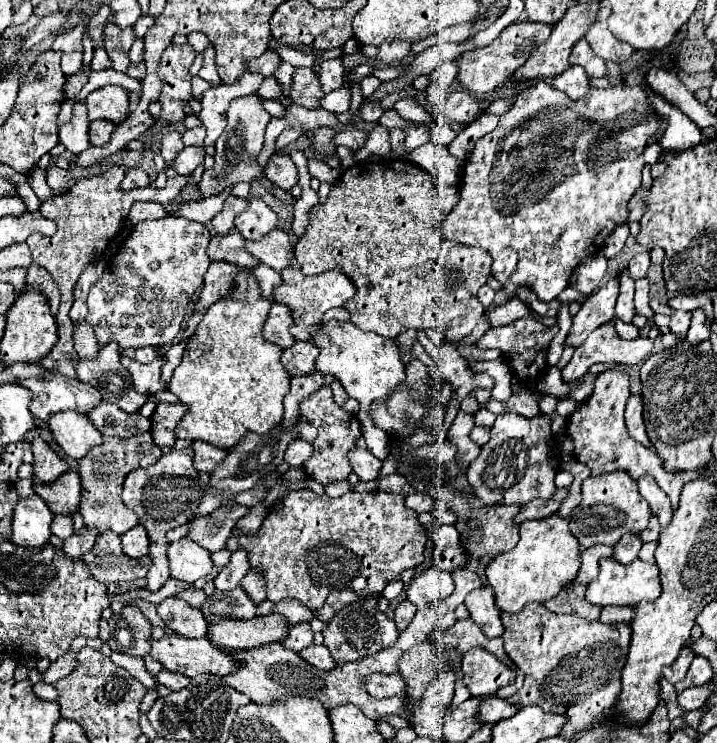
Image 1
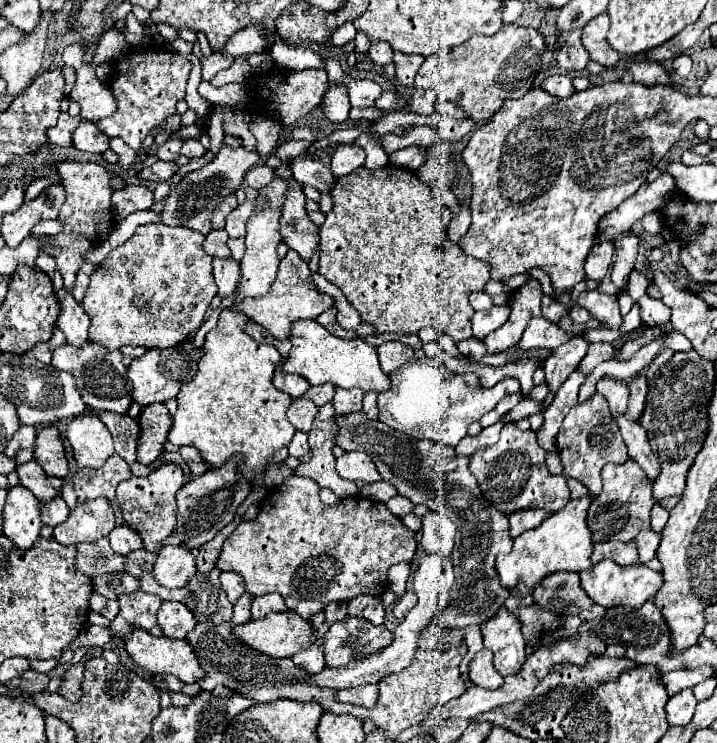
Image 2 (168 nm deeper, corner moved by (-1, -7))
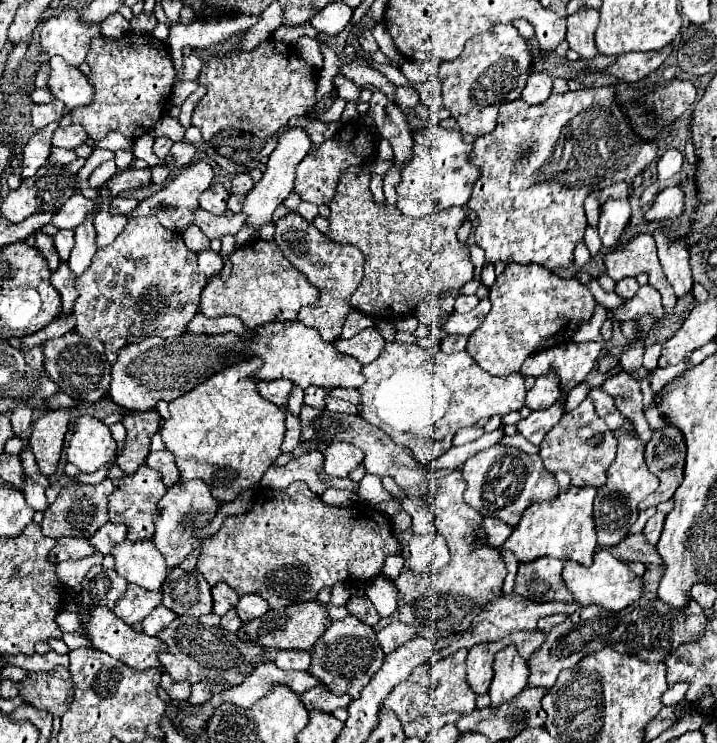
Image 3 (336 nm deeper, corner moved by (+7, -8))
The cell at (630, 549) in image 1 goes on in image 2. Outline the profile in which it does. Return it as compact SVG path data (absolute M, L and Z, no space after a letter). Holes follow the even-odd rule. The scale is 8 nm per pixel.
M651 527L647 531L641 531L641 535L635 537L637 549L641 551L641 563L647 563L649 559L655 557L655 551L659 547L659 541L661 541L661 535L657 531L653 531Z

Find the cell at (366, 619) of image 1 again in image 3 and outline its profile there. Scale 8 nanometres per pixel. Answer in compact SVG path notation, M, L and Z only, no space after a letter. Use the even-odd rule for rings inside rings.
M347 616L343 620L331 622L323 636L317 640L317 644L311 650L309 672L317 676L331 692L345 692L357 698L365 684L371 680L371 676L381 668L383 658L385 654L377 644L375 630L363 624L357 616Z

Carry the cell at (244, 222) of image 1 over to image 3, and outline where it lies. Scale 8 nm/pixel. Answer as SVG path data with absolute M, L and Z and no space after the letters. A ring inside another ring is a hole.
M199 208L195 212L195 224L203 230L203 234L207 238L223 238L227 234L235 236L241 230L241 226L245 224L245 216L243 214L233 214L233 216L221 214L221 216L215 216L215 214L203 212Z

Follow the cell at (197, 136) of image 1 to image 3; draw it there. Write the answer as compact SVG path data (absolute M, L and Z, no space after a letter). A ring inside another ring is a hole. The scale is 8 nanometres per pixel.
M185 140L175 142L173 148L169 150L169 156L165 156L165 164L167 164L169 170L179 172L181 168L185 168L187 164L193 162L195 152L197 152L197 150L195 150L193 144L189 144L189 142L185 142Z

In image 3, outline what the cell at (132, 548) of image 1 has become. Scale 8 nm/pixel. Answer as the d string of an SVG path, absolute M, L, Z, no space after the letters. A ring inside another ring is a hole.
M107 522L103 528L99 528L91 538L91 546L101 554L111 554L117 544L121 544L127 538L127 528L123 524Z

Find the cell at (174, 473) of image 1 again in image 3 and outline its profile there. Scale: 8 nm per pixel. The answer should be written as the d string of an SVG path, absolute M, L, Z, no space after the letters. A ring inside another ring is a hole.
M147 464L139 466L139 470L131 476L125 476L123 480L113 478L115 490L109 496L109 518L115 524L125 524L127 526L127 540L129 542L139 542L139 540L151 540L155 532L155 516L157 516L157 502L163 498L167 492L167 486L163 484L161 476L153 472Z

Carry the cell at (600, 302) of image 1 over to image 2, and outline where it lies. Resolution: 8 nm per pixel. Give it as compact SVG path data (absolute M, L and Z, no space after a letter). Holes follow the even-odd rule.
M571 339L565 345L559 345L543 365L545 383L549 391L557 393L557 389L567 381L567 377L577 369L581 359L585 357L589 343L585 339Z

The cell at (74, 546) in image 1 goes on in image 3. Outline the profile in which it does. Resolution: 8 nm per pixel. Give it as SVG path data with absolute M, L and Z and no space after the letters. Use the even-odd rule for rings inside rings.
M103 480L101 484L83 484L83 486L71 486L63 488L57 500L45 510L45 518L41 524L41 532L49 538L65 538L65 536L75 536L75 538L89 538L93 532L97 532L101 526L109 522L107 514L107 496L113 492L111 480Z

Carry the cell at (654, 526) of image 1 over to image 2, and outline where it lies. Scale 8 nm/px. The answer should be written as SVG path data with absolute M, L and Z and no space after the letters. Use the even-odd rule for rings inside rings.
M655 503L653 509L651 509L651 527L655 531L663 531L663 527L667 523L667 517L669 517L669 513L659 503Z

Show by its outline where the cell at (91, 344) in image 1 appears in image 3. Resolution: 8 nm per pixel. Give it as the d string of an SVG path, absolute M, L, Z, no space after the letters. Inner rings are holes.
M61 262L59 270L51 274L51 284L61 296L61 316L69 316L77 302L77 290L75 290L75 276L69 270L67 262Z

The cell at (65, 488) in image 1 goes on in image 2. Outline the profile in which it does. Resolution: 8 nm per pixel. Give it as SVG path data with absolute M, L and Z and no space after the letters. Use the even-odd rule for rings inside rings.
M35 459L17 465L15 471L17 471L17 475L19 475L19 483L21 483L23 487L27 487L39 501L53 499L53 495L61 495L63 479L49 477L49 475L37 465Z

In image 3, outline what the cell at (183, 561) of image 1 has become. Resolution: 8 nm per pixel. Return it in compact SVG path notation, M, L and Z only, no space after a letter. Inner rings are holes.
M125 540L117 548L113 548L113 558L117 574L145 590L161 590L169 574L165 558L161 556L161 552L157 552L157 548L153 548L151 540Z

